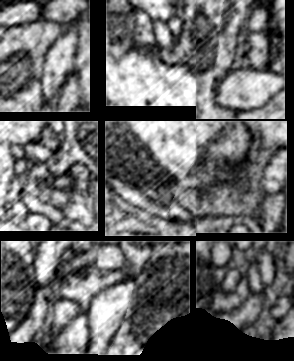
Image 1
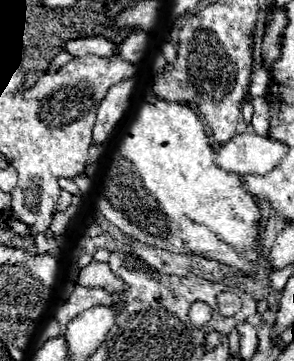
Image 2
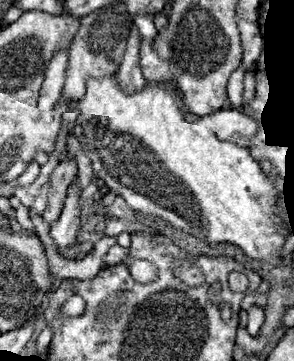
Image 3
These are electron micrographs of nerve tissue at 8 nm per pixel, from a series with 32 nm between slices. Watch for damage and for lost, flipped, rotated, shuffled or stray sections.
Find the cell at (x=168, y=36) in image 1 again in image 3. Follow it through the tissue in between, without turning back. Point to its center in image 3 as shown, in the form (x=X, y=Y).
(x=147, y=25)

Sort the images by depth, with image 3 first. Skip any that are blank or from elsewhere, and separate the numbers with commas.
3, 2, 1

